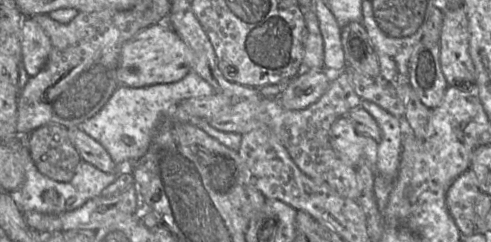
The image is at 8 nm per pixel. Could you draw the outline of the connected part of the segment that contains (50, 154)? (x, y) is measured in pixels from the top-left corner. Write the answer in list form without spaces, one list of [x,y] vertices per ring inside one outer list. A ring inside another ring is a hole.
[[[58,124],[33,130],[28,135],[27,147],[38,171],[58,182],[70,181],[81,161],[70,141],[67,128]]]

